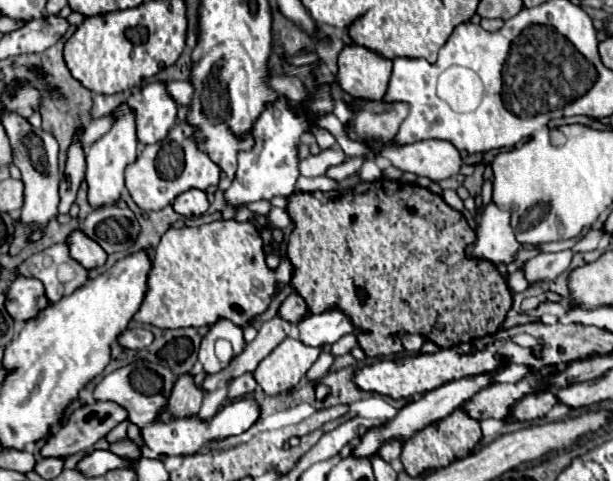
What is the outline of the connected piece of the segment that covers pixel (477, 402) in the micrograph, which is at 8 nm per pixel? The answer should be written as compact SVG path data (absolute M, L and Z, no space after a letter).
M529 373L519 383L491 383L489 387L481 389L479 393L475 393L463 405L463 411L469 417L477 419L477 421L487 419L487 417L505 419L515 401L519 401L521 397L525 397L525 395L529 395L533 391L543 391L545 389L541 379L543 379L543 375Z

